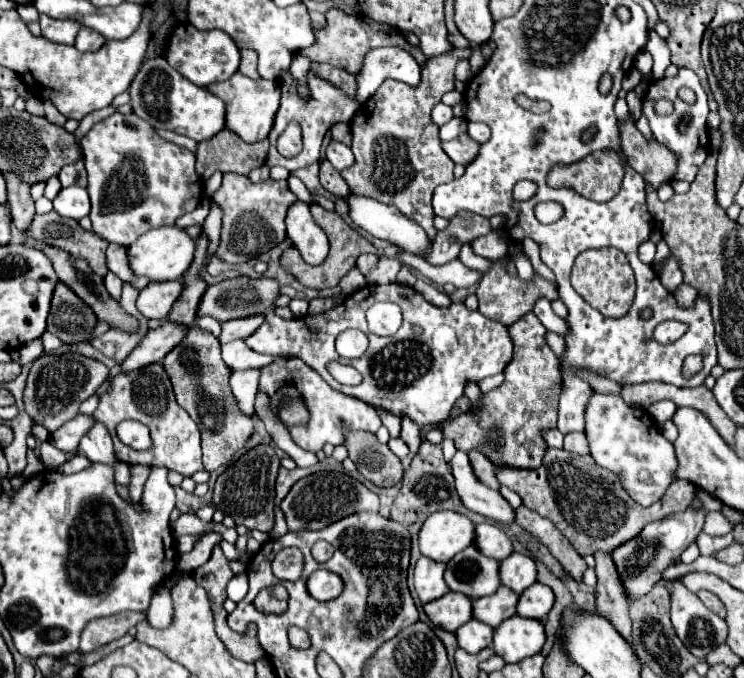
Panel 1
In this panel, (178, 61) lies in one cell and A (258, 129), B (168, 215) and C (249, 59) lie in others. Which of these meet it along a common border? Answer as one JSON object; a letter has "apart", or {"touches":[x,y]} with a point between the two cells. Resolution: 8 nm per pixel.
{"A":{"touches":[221,81]},"B":"apart","C":{"touches":[239,60]}}

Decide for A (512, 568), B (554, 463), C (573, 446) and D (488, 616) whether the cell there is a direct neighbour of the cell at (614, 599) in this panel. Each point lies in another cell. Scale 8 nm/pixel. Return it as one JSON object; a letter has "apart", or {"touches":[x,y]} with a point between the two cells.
{"A":"apart","B":{"touches":[603,551]},"C":"apart","D":"apart"}

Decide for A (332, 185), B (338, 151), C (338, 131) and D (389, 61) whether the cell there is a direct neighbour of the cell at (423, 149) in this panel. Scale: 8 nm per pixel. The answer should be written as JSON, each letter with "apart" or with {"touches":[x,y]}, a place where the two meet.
{"A":{"touches":[345,182]},"B":{"touches":[353,160]},"C":{"touches":[351,136]},"D":{"touches":[398,80]}}

